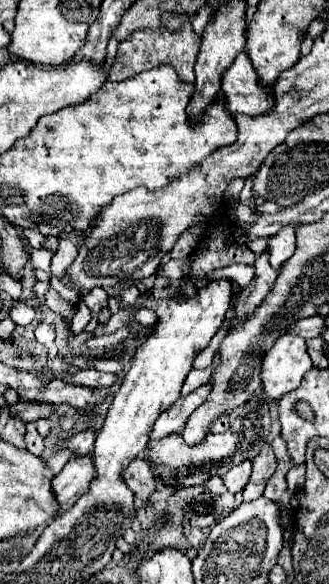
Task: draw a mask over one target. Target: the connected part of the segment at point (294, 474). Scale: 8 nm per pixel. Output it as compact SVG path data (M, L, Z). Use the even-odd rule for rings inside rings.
M295 465L289 469L287 485L289 485L291 493L297 493L297 489L301 489L301 485L305 485L305 465Z

